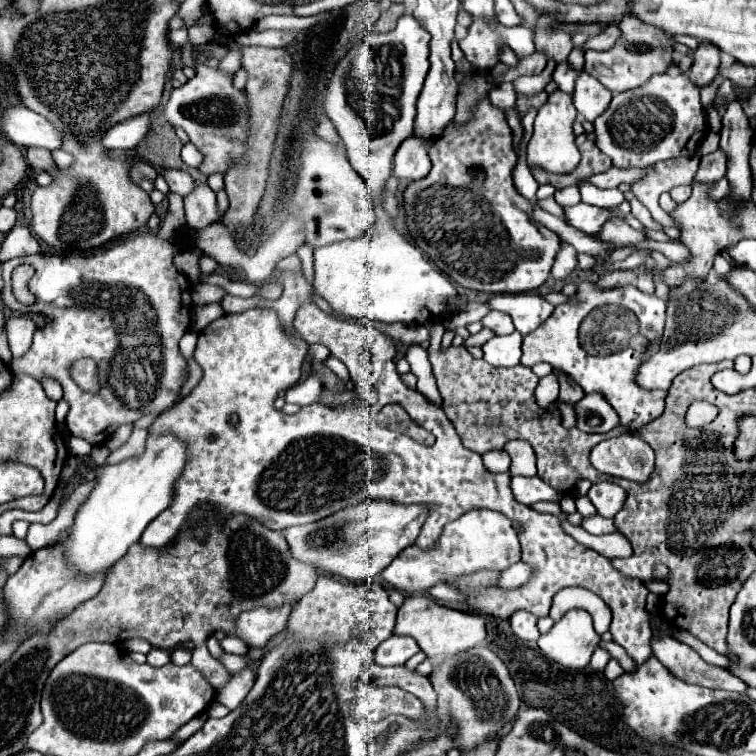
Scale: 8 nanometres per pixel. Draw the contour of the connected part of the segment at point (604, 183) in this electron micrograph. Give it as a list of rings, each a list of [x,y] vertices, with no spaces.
[[[612,167],[610,171],[606,171],[606,173],[598,173],[598,175],[592,175],[592,177],[590,177],[590,179],[586,179],[586,181],[594,183],[594,185],[596,185],[596,187],[600,187],[600,189],[614,189],[614,187],[618,187],[620,183],[634,183],[636,179],[644,179],[644,177],[648,175],[648,171],[650,171],[650,167],[646,167],[646,169],[638,169],[638,167],[618,169],[618,167]]]

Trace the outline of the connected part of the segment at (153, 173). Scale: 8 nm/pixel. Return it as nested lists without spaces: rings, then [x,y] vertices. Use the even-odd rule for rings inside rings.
[[[138,161],[132,167],[132,181],[138,183],[146,193],[154,191],[154,179],[156,177],[158,177],[158,171],[150,163],[146,163],[146,161]]]

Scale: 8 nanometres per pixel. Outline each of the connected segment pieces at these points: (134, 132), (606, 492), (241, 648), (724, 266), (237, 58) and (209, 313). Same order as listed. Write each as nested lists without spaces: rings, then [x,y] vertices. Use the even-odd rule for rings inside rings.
[[[132,117],[106,131],[102,143],[104,147],[110,149],[134,149],[142,141],[144,129],[146,129],[146,117]]]
[[[602,481],[602,483],[590,487],[588,497],[596,505],[598,515],[614,517],[622,509],[622,503],[626,501],[626,491],[622,491],[622,487],[616,483]]]
[[[224,637],[220,641],[220,645],[226,653],[234,653],[234,655],[246,655],[246,651],[248,651],[246,643],[242,643],[238,637]]]
[[[718,254],[715,257],[713,263],[713,271],[720,277],[725,277],[732,269],[732,265],[723,257],[722,254]]]
[[[228,51],[228,55],[220,61],[220,69],[224,69],[226,73],[230,73],[230,75],[234,75],[236,73],[236,69],[240,67],[240,61],[242,61],[242,55],[240,55],[240,51]]]
[[[212,303],[212,305],[198,305],[192,309],[192,329],[194,331],[202,331],[210,321],[222,317],[224,311],[220,307],[220,303]]]

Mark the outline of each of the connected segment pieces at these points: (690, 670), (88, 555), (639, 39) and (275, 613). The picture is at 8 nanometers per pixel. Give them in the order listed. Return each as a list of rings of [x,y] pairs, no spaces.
[[[656,613],[656,615],[654,615],[654,621],[652,621],[652,653],[654,653],[654,657],[656,657],[672,675],[678,675],[678,679],[682,679],[682,681],[686,681],[686,683],[702,685],[702,687],[710,687],[710,689],[726,689],[726,691],[738,691],[738,693],[744,693],[744,691],[748,689],[748,685],[742,683],[742,679],[734,677],[732,673],[728,673],[728,671],[722,669],[722,667],[716,667],[716,665],[706,663],[694,649],[690,649],[688,645],[680,643],[680,641],[674,639],[672,635],[662,633],[660,625],[662,625],[662,617],[660,617],[660,613]]]
[[[166,433],[166,435],[148,435],[146,447],[142,453],[138,453],[136,457],[124,459],[114,467],[104,467],[90,497],[78,509],[74,525],[68,531],[68,537],[62,541],[68,563],[74,569],[82,571],[84,575],[94,575],[112,567],[120,557],[124,557],[128,547],[132,543],[138,543],[146,525],[152,519],[156,519],[166,507],[170,507],[170,501],[174,501],[174,481],[178,481],[178,475],[182,475],[182,467],[186,465],[188,459],[190,459],[188,447],[182,445],[182,441],[176,435]]]
[[[630,17],[620,23],[620,29],[622,29],[622,33],[626,33],[626,37],[618,39],[614,49],[610,49],[610,51],[592,51],[590,49],[590,51],[586,51],[586,63],[584,63],[584,71],[588,75],[594,75],[612,93],[640,87],[654,73],[664,73],[674,63],[674,51],[672,51],[670,39],[666,39],[666,35],[658,27],[652,27],[648,23],[642,23],[634,17]]]
[[[294,605],[284,607],[256,607],[244,611],[236,621],[236,635],[248,643],[248,647],[264,647],[276,633],[286,627]]]

